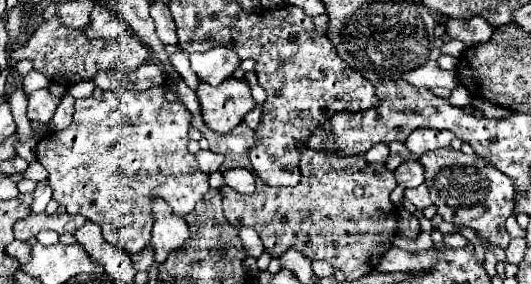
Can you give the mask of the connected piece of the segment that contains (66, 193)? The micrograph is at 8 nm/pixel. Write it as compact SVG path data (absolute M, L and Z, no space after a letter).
M154 87L148 91L102 91L96 89L86 99L76 99L74 121L62 131L48 133L36 147L36 159L48 169L48 183L52 187L52 199L66 207L70 215L86 215L86 219L102 227L102 237L124 249L126 253L142 251L150 243L150 215L152 199L160 197L178 217L186 217L194 211L196 203L210 189L208 175L198 171L198 163L188 153L186 143L190 129L190 111L182 101L166 101L164 89Z

